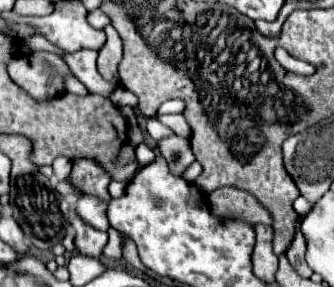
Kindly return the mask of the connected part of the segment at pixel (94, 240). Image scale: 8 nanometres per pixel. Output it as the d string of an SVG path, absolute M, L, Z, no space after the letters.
M74 211L70 213L70 223L72 227L76 229L76 249L82 253L82 255L92 255L92 257L100 257L102 255L102 249L108 241L108 233L106 231L98 231L94 229L92 225L88 225L86 221L80 219L80 215L76 215Z

